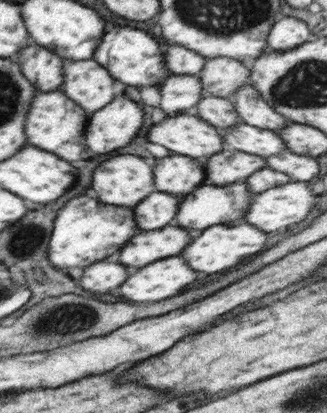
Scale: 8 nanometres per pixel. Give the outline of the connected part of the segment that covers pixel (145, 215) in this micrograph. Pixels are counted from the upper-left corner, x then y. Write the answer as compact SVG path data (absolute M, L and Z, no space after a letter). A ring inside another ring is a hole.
M156 192L150 198L145 198L142 204L134 206L137 226L142 230L158 230L172 224L172 218L176 219L180 198L176 200L172 194Z

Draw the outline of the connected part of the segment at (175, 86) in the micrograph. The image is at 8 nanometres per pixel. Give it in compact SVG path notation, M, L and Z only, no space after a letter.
M172 74L168 80L164 80L160 94L162 94L160 108L168 116L178 116L186 112L188 108L195 110L196 104L206 95L206 90L197 75L176 76Z

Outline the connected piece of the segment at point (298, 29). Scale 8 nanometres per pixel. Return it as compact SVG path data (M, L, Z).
M284 18L274 24L269 34L269 50L292 50L310 38L310 30L302 20Z

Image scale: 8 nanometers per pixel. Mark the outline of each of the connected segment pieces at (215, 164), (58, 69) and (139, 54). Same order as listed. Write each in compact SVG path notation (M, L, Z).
M222 150L222 154L214 154L206 162L206 182L226 186L232 182L245 182L245 180L264 168L267 160L254 154L236 152L236 150Z
M43 46L26 47L16 60L24 75L40 91L58 91L65 82L64 59Z
M116 26L110 32L106 32L106 38L101 38L93 58L106 67L114 78L128 86L136 86L136 88L158 85L170 74L164 66L164 54L162 54L160 44L154 42L154 38L150 34L136 30L136 28Z

